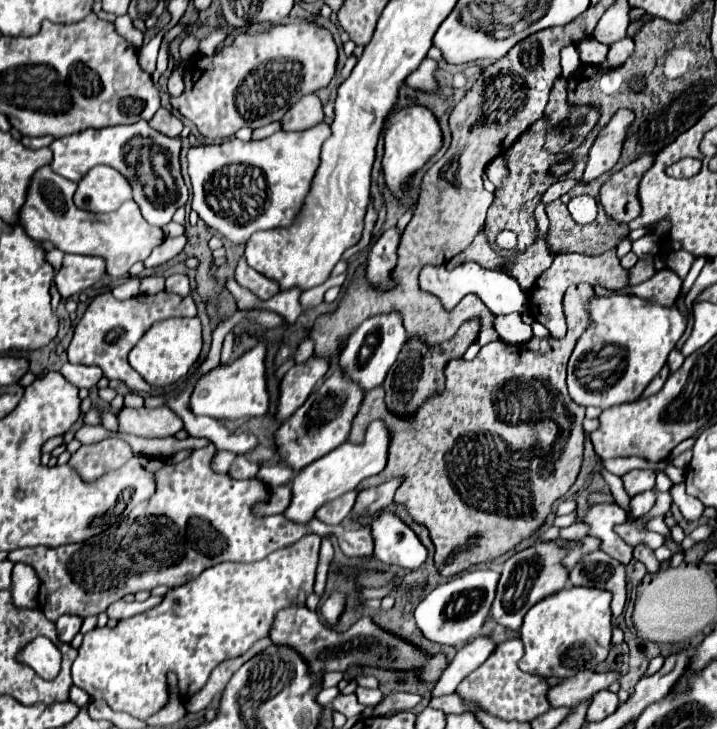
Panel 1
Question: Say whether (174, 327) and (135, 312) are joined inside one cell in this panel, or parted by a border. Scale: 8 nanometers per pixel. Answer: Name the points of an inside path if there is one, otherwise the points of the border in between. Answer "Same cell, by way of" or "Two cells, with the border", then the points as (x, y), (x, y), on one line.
Two cells, with the border (153, 389), (128, 362), (128, 356), (132, 348), (136, 346), (138, 340), (156, 322), (173, 317), (197, 316)

